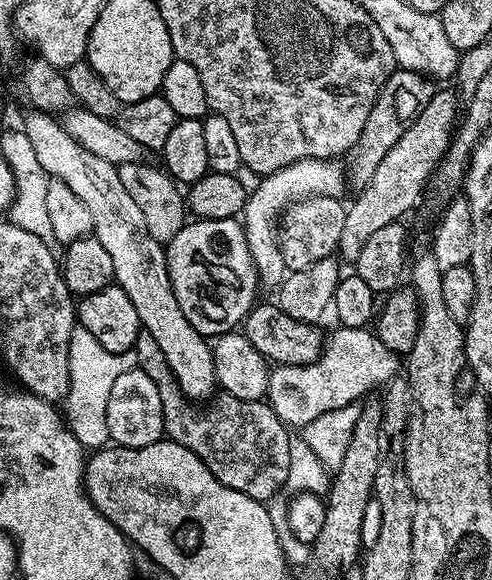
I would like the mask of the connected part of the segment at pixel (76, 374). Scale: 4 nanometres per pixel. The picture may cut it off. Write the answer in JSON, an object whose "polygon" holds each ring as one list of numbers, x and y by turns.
{"polygon":[[75,324,68,343,70,386,64,402,64,420,72,435,76,435,76,439,82,444,83,450,97,451,110,441,108,395,112,395,112,383,116,383,119,375,124,375,124,371,135,368,137,364,134,352,104,351,104,347,100,347,100,343,89,331,84,331,82,325]]}

